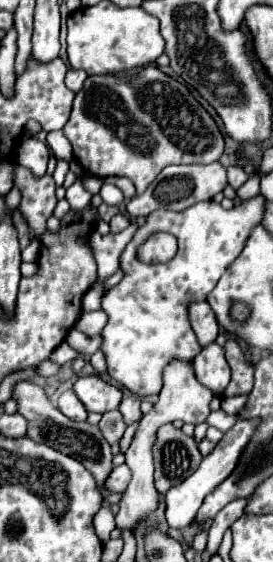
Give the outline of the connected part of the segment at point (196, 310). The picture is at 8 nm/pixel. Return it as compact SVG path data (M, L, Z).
M208 302L192 304L188 312L190 312L190 324L192 324L194 332L196 332L196 338L198 338L200 346L212 344L218 338L220 328L218 328L218 322L216 322L214 312L210 310Z

